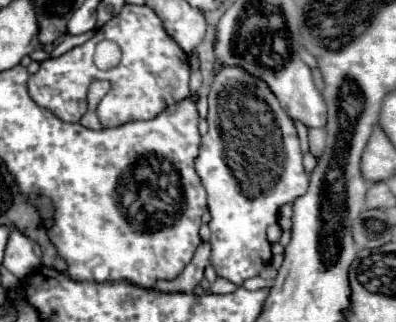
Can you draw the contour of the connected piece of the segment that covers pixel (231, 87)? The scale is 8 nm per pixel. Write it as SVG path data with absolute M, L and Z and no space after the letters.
M221 67L207 97L209 131L203 135L201 153L195 161L195 169L207 191L207 205L211 213L211 265L215 267L219 277L225 277L235 285L243 285L245 279L257 277L259 271L271 261L271 245L265 237L265 231L271 223L277 221L281 205L293 203L295 197L307 191L309 177L303 169L295 125L289 115L285 115L285 111L281 109L269 87L265 87L265 83L253 79L237 67Z

